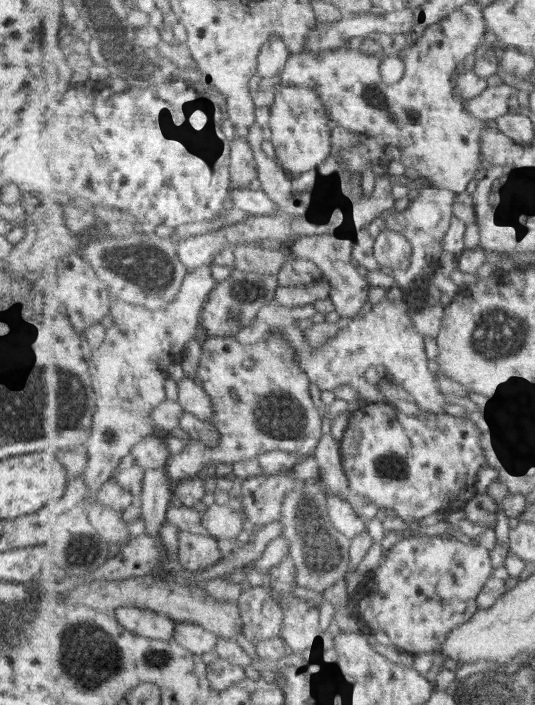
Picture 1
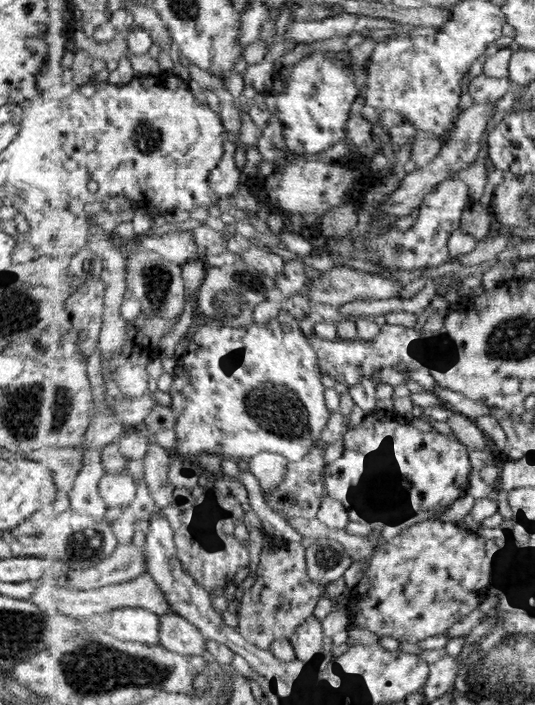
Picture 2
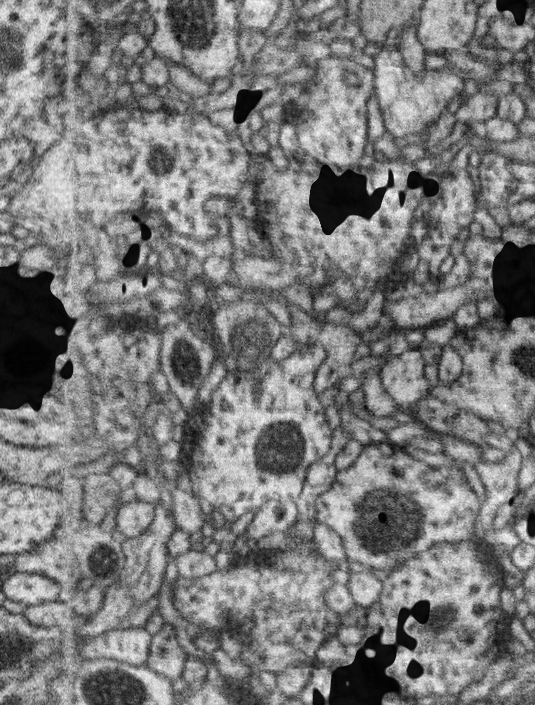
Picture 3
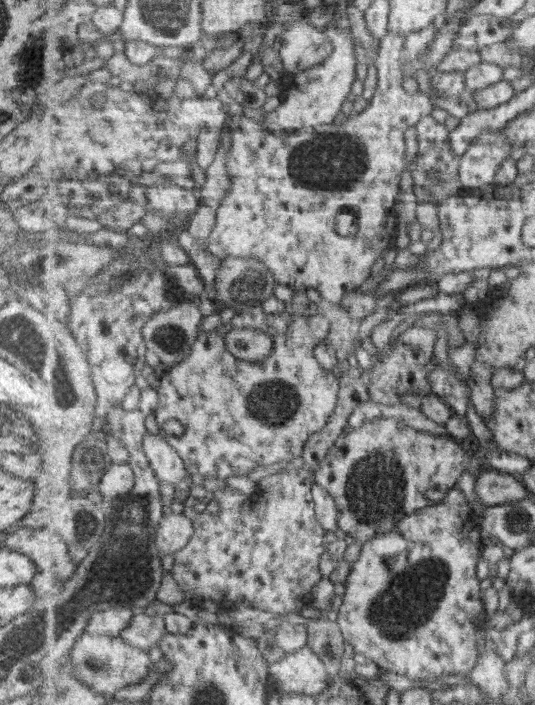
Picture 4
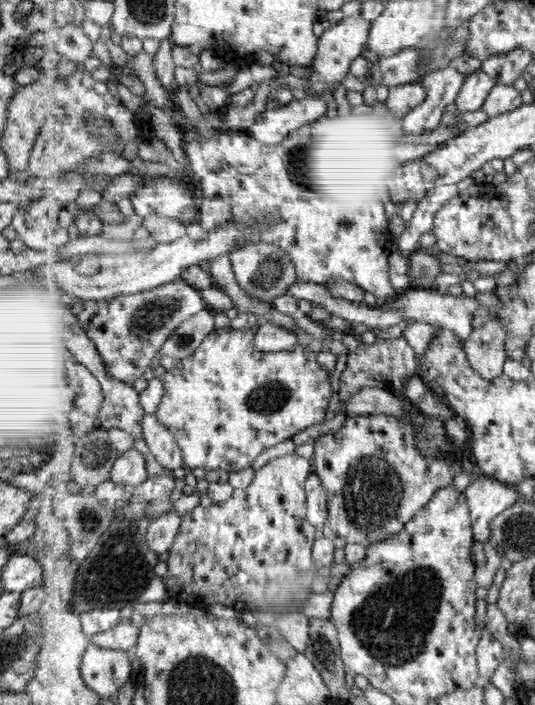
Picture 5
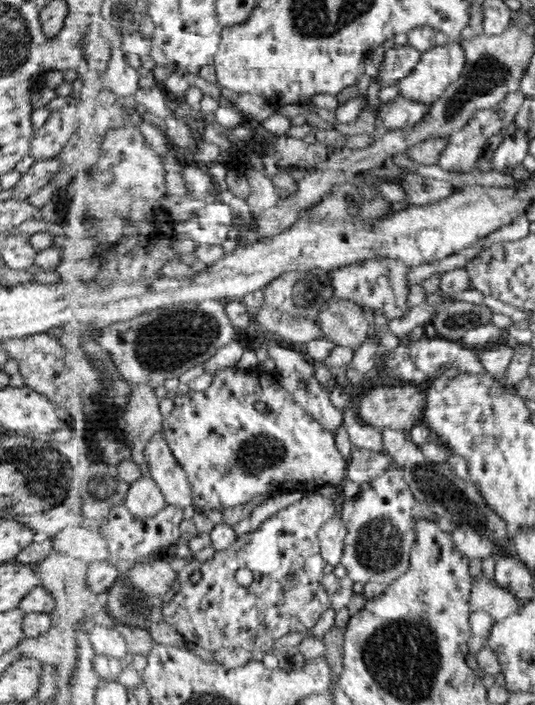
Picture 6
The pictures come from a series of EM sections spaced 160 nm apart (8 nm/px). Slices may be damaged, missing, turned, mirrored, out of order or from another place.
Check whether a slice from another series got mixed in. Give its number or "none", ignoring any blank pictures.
none

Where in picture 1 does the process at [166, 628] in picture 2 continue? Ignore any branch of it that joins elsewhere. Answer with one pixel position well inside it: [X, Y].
[196, 639]

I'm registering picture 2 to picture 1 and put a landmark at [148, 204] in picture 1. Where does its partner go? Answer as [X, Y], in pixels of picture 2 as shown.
[147, 199]

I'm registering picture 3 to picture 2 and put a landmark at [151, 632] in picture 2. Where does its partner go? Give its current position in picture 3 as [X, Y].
[151, 656]

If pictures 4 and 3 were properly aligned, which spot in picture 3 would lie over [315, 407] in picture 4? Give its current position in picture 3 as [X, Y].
[315, 445]

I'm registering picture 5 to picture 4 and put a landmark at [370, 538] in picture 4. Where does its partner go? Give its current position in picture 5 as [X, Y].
[368, 541]

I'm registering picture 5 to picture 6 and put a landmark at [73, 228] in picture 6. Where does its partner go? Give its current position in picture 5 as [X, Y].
[48, 203]

